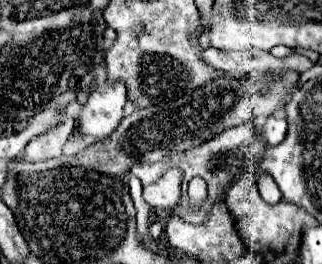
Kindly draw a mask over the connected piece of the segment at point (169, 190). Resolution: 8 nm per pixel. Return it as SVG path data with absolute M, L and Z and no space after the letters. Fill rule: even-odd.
M166 173L157 182L143 188L143 200L151 208L175 208L181 198L181 176Z

